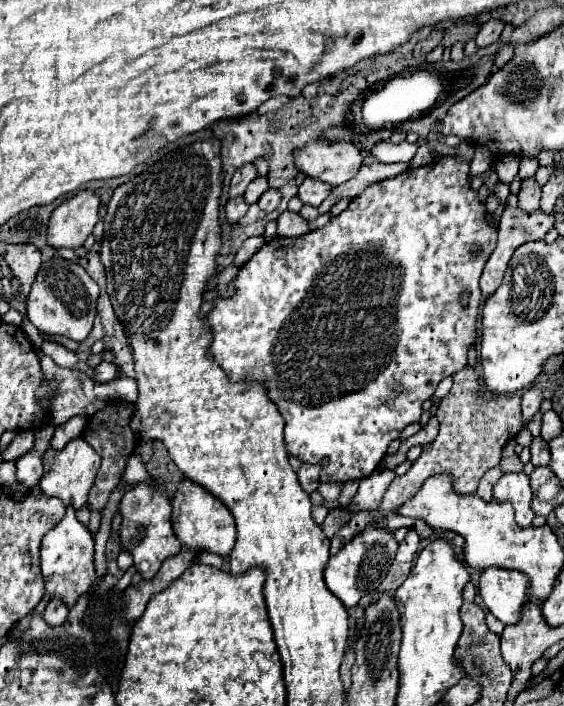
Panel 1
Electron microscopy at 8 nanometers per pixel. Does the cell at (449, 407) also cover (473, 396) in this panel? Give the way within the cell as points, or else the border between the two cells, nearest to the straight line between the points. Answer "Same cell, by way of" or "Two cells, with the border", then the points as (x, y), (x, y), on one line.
Same cell, by way of (461, 399)

